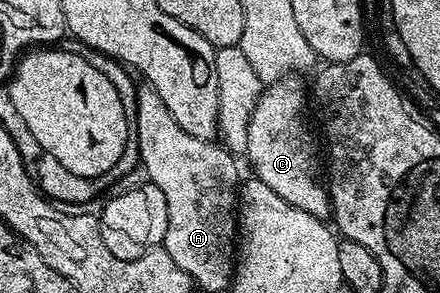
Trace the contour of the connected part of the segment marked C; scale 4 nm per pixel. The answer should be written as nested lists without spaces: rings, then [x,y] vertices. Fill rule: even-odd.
[[[297,75],[284,77],[262,92],[247,127],[244,156],[253,164],[252,176],[267,183],[279,199],[287,199],[291,207],[299,207],[299,211],[307,211],[307,215],[325,219],[331,213],[329,191],[326,182],[317,178],[317,145],[312,131],[305,129],[307,85],[300,79]]]

